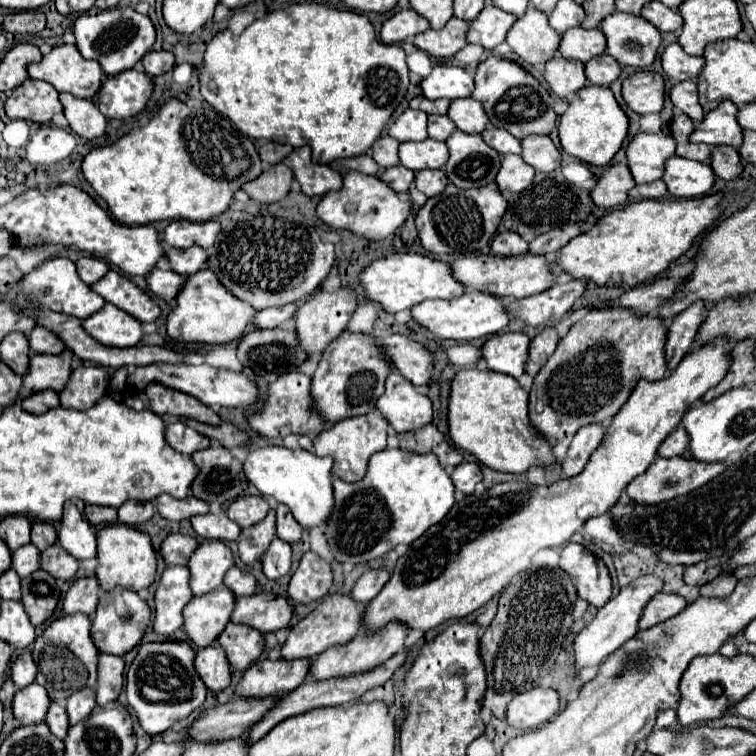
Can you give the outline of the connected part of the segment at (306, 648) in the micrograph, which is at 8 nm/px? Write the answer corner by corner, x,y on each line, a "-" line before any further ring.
335,592
335,594
325,596
321,600
321,604
307,618
303,618
297,626
291,628
287,640
281,646
281,658
285,658
285,660
315,658
323,650
327,650
335,644
345,644
347,640
357,636
357,632
363,628
363,612
365,612
365,604
353,600
349,594

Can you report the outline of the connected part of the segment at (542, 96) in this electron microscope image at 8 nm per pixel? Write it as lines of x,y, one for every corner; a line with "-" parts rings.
489,56
477,66
473,98
483,104
493,126
511,132
519,140
531,134
549,134
557,122
557,114
553,112
547,88
519,64
505,58

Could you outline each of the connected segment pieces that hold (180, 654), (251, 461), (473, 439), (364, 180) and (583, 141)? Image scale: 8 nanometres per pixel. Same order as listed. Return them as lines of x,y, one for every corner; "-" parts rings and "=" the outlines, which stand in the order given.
149,642
141,644
127,670
125,694
141,728
147,734
161,734
175,722
185,720
205,702
207,688
193,666
195,652
187,642
=
265,446
253,450
245,460
245,476
263,496
273,496
277,502
289,506
295,520
311,530
323,528
333,512
335,496
333,496
333,460
319,458
307,450
289,450
283,446
=
459,370
451,382
451,400
449,400
449,434
457,448
463,448
471,454
475,454
485,466
499,470
499,472
511,472
511,474
525,474
531,468
545,468
553,470
557,460
553,456
553,444
541,436
529,422
529,400
527,392
521,388
521,384
499,372
491,370
=
347,172
343,176
341,190
327,192
317,206
317,216
327,226
351,230
353,234
363,236
367,240
383,240
391,236
397,228
403,226
409,212
411,212
409,200
399,198
399,194
387,188
387,184
381,184
377,176
367,176
361,172
=
583,86
575,98
569,102
567,112
559,118
559,138
561,146
567,154
579,158
581,162
593,164
593,166
605,166
615,152
621,148
625,136
627,136
627,116
619,108
613,92
605,86

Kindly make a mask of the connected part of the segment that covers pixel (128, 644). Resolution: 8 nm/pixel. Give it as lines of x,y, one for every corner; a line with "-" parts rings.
115,588
111,592
103,592
99,598
97,610
93,614
91,638
93,638
93,644
99,648
99,652
123,656
125,652
129,652
131,648
137,646
137,642
143,638
149,622
151,622
149,606
137,596
137,592
125,590
125,588

